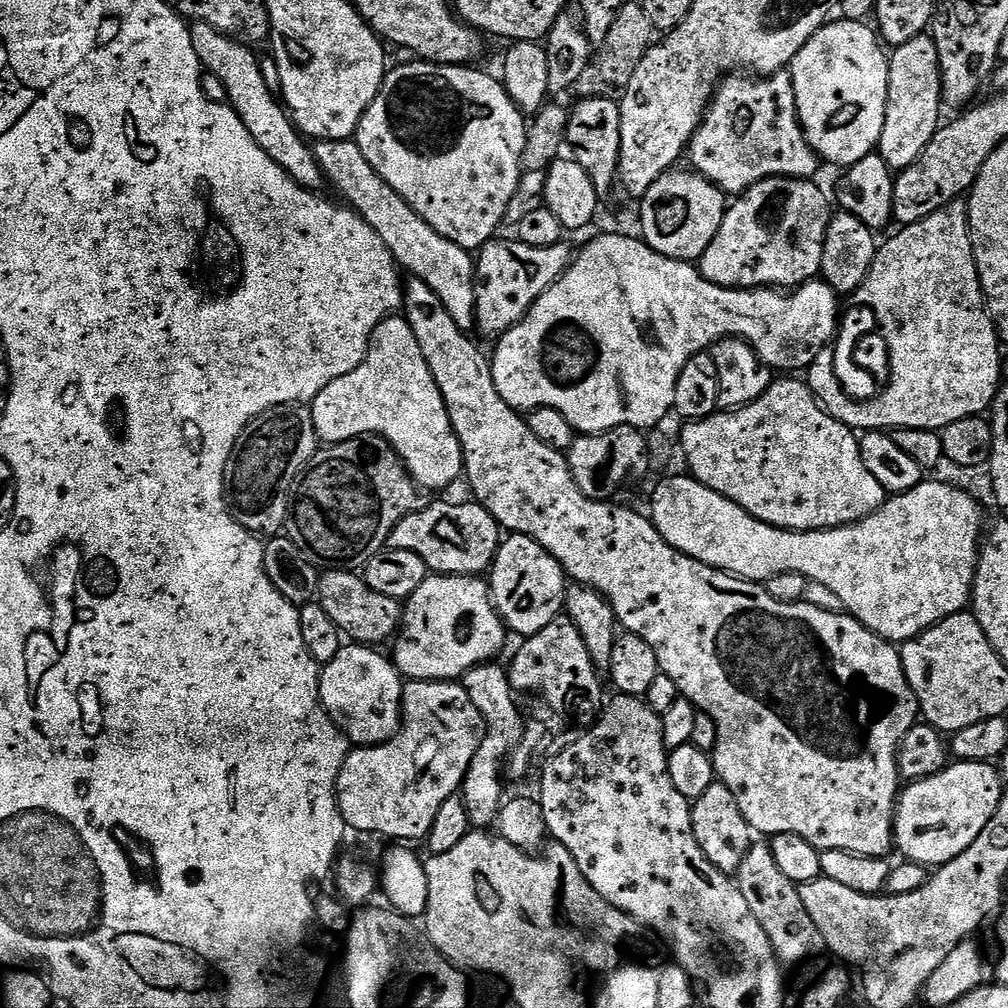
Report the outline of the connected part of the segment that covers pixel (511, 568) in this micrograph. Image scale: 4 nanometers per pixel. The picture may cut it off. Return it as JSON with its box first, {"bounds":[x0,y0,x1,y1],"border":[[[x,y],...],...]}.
{"bounds":[490,535,570,638],"border":[[[509,535],[496,551],[496,559],[492,561],[490,569],[490,591],[496,612],[509,633],[517,632],[520,638],[527,638],[538,634],[538,630],[543,630],[545,626],[550,626],[550,622],[554,622],[554,618],[565,611],[569,587],[570,580],[564,567],[542,545],[534,542],[534,538]]]}

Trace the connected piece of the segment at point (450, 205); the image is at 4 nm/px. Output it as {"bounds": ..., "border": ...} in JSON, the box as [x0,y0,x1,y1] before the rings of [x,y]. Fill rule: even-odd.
{"bounds":[355,62,529,250],"border":[[[412,62],[416,64],[400,64],[389,71],[384,77],[382,86],[378,90],[378,98],[370,102],[362,122],[355,134],[357,146],[366,154],[366,162],[378,170],[382,177],[396,193],[404,199],[420,217],[427,222],[442,238],[450,238],[458,246],[469,250],[479,250],[497,235],[496,232],[504,224],[504,215],[510,206],[510,198],[514,198],[514,190],[518,190],[518,182],[522,175],[526,138],[528,137],[529,121],[519,105],[512,100],[503,83],[496,80],[488,72],[479,72],[476,66],[449,66],[447,64],[433,64],[431,62]]]}

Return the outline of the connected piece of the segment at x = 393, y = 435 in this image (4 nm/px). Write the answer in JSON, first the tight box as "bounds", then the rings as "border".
{"bounds":[310,315,464,489],"border":[[[403,315],[387,316],[369,338],[364,361],[350,370],[350,374],[334,378],[326,390],[314,397],[310,407],[317,437],[325,445],[341,444],[359,436],[381,436],[390,442],[408,469],[408,475],[421,489],[448,488],[464,476],[464,451],[454,434],[446,402],[442,402],[438,382],[434,382],[434,374],[430,374],[430,366],[426,366],[426,357],[418,346],[418,338],[414,338],[414,330],[410,330],[410,322]]]}

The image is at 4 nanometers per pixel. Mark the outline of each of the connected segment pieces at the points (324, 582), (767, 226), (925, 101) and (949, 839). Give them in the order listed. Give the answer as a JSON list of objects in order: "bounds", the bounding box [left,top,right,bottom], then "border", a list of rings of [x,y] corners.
[{"bounds":[316,568,402,646],"border":[[[329,568],[320,572],[320,585],[316,591],[318,602],[326,614],[338,626],[338,630],[349,641],[369,646],[380,646],[383,640],[391,641],[400,631],[402,623],[402,604],[394,598],[386,598],[386,594],[378,594],[378,590],[370,590],[370,586],[364,581],[363,575],[346,568]]]},{"bounds":[698,176,834,290],"border":[[[769,176],[731,201],[722,226],[698,261],[700,273],[723,288],[795,290],[820,276],[822,246],[834,215],[830,196],[811,179]]]},{"bounds":[878,35,944,173],"border":[[[931,35],[916,36],[910,42],[895,45],[888,61],[888,101],[886,122],[878,145],[879,159],[893,173],[910,167],[930,146],[934,134],[942,127],[940,108],[944,85],[940,82],[940,59]]]},{"bounds":[894,762,1006,866],"border":[[[959,762],[949,763],[948,767],[942,769],[938,774],[934,774],[925,780],[911,781],[901,791],[896,805],[896,823],[894,825],[894,844],[905,861],[913,864],[923,864],[925,866],[939,866],[958,858],[962,850],[969,848],[986,830],[986,822],[994,818],[994,814],[1000,805],[1000,799],[1006,795],[1004,788],[1005,781],[999,771],[991,763],[982,762]]]}]

